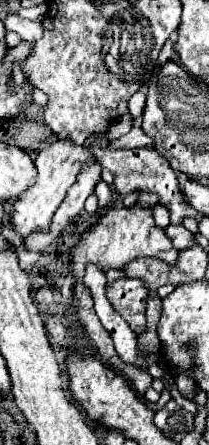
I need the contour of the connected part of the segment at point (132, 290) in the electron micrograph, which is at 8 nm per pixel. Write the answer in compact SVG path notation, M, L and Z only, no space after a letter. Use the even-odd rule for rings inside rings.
M120 277L118 281L106 287L106 297L116 309L116 313L124 317L124 321L136 335L146 331L145 309L148 289L142 279Z

